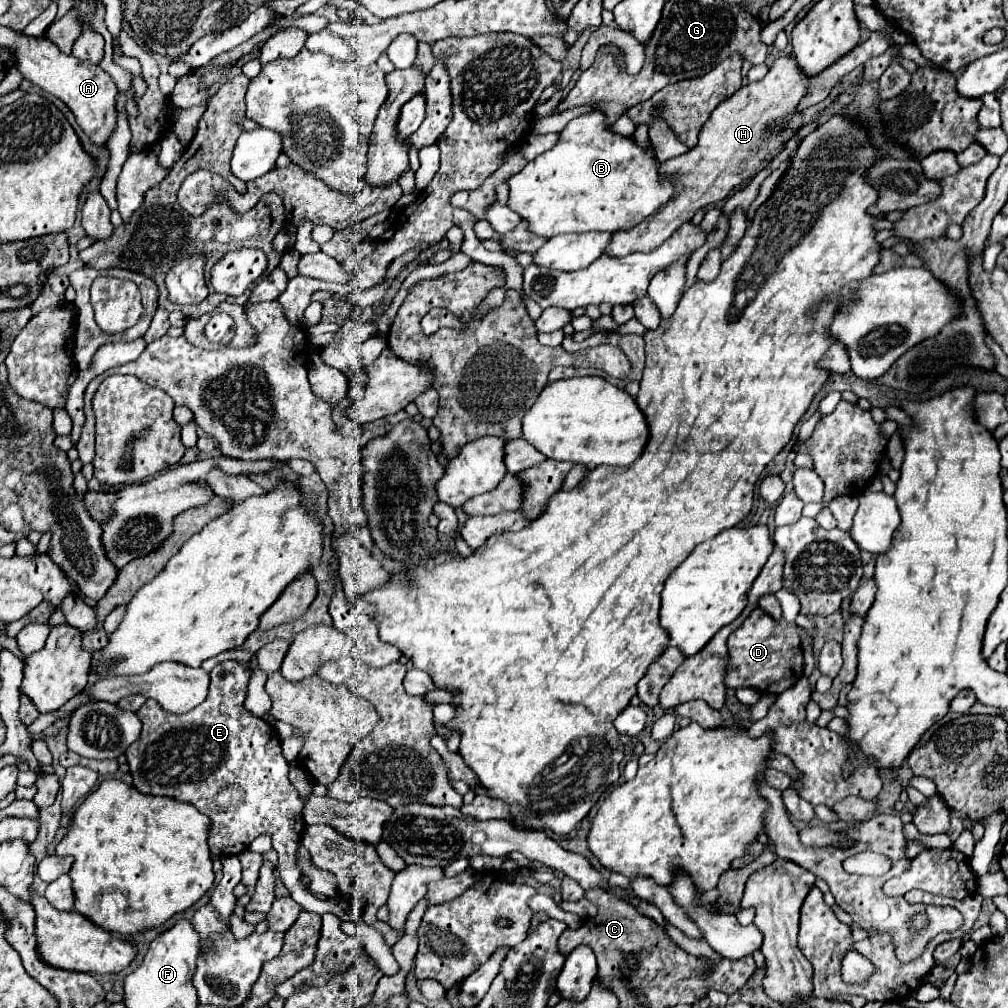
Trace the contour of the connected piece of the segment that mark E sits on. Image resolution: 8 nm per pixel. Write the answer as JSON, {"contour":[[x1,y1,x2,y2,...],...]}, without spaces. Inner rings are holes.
{"contour":[[235,660,217,664,211,670,211,688,207,700,179,716,165,712,155,700,147,700,137,710,137,716,143,722,141,738,125,752,133,776,133,786,141,794,167,796,179,802,189,802,201,814,209,816,211,828,207,844,211,856,241,854,247,850,253,838,257,838,261,832,269,832,273,836,273,848,278,854,276,871,291,898,299,902,303,910,315,914,329,912,341,920,353,920,359,926,361,944,365,946,367,954,375,958,379,970,383,974,395,974,399,964,375,928,367,926,363,918,353,908,347,908,341,898,319,900,307,892,299,880,301,868,297,864,297,852,301,832,305,828,301,818,303,802,299,800,297,792,293,794,293,786,287,778,289,764,281,754,281,742,273,726,261,718,251,716,243,708,249,678,251,672],[229,786,241,786,239,800,231,804,219,804,219,792]]}

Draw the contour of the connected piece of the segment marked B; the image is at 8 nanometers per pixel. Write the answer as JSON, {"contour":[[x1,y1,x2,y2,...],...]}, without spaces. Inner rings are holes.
{"contour":[[589,112,571,120,565,130,559,134,559,142,537,156,533,162,515,174,509,182,509,200,507,206,527,220,529,230,543,238,553,238,557,234,569,232,607,232,615,234,619,230,631,230,643,222,655,208,671,200,673,188,671,182,661,182,659,164,655,160,653,148,641,150,633,138,615,136,611,128,605,126,605,116,601,112]]}

